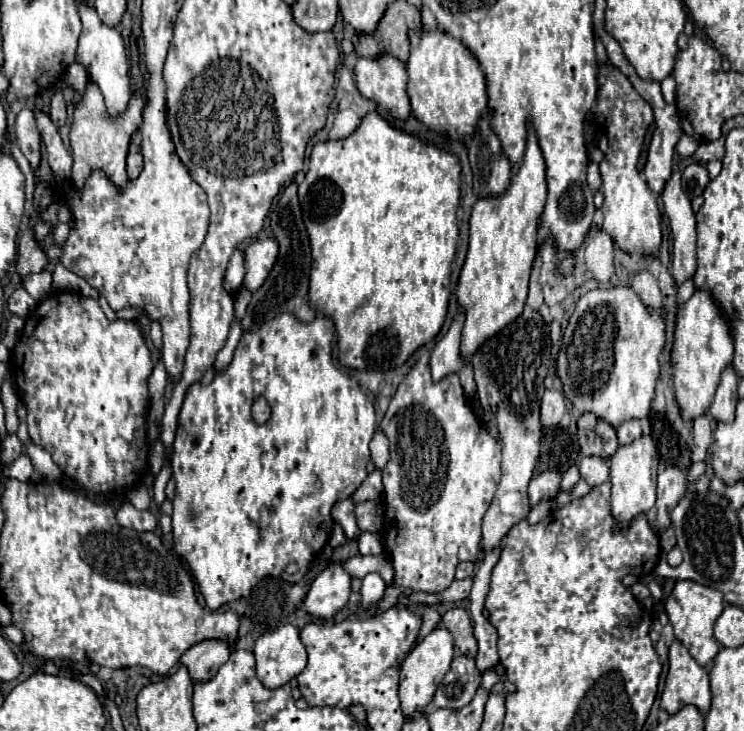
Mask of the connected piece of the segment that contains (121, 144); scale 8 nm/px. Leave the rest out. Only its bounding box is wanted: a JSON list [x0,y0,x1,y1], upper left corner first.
[69,37,145,187]

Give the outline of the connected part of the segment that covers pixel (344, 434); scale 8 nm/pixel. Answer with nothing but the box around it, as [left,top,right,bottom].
[171,313,377,609]

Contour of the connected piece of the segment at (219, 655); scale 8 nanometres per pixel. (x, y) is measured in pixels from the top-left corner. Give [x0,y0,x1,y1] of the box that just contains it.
[179,639,235,681]

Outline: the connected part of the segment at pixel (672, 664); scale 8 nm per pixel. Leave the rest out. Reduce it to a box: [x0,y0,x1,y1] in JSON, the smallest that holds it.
[661,639,711,715]

